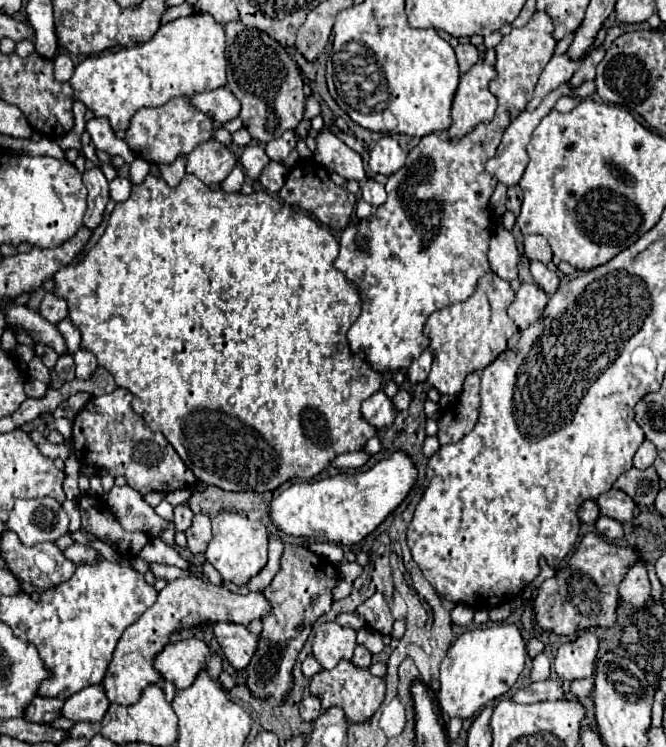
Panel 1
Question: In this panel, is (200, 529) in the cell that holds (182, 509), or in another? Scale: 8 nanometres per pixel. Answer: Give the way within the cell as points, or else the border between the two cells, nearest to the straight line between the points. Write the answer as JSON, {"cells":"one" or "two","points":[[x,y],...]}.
{"cells":"two","points":[[185,533],[191,527],[194,514]]}

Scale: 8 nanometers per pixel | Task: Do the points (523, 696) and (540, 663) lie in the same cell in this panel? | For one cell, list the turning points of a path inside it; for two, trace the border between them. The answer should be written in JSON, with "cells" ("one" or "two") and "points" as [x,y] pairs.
{"cells":"two","points":[[532,683],[548,680],[551,676]]}

